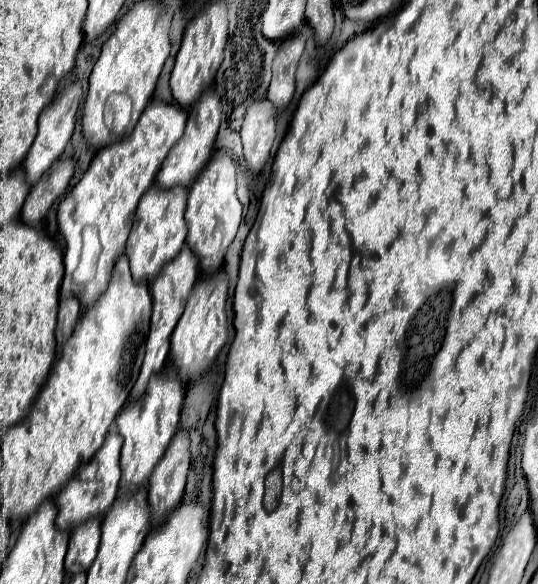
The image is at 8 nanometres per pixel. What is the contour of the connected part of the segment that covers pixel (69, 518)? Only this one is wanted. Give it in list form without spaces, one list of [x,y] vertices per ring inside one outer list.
[[[109,433],[105,437],[105,443],[101,445],[101,451],[97,451],[97,455],[93,457],[97,463],[95,479],[93,481],[81,481],[79,477],[73,477],[73,479],[69,479],[69,483],[65,483],[65,487],[61,487],[61,491],[57,493],[57,501],[55,501],[57,509],[59,509],[57,527],[73,529],[89,517],[103,515],[111,507],[111,503],[117,497],[117,487],[119,487],[119,479],[121,479],[119,451],[121,451],[121,437],[117,433]]]

